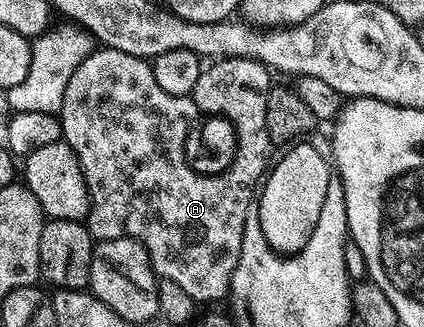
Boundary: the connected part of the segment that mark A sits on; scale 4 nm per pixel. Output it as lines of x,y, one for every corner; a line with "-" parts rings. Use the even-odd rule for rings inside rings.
105,46
96,48
91,54
76,68
76,73
69,79
68,87
65,90
64,102
60,119
62,122
62,140
72,146
72,150
77,154
78,161
82,164
82,171
86,174
86,184
90,187
90,196
92,199
92,209
88,217
88,227
90,235
95,241
118,239
121,236
135,237
141,241
150,255
151,266
159,277
163,280
176,282
199,305
210,304
213,300
225,301
230,294
230,279
238,265
240,250
242,249
242,239
244,238
244,226
250,213
250,205
254,203
254,193
258,191
259,184
262,183
262,177
266,175
271,163
272,145
268,126
266,125
266,96
270,93
272,87
271,69
261,64
259,60
249,60
247,56
228,56
215,59
203,67
200,78
196,78
196,86
190,96
177,96
176,94
167,94
167,92
156,83
156,74
152,74
150,69
151,61
149,59
125,54
125,52
115,48
-
196,107
206,116
223,116
234,127
236,134
236,154
233,162
228,165
224,171
215,176
202,176
196,170
192,170
186,162
186,140
187,134
197,121

